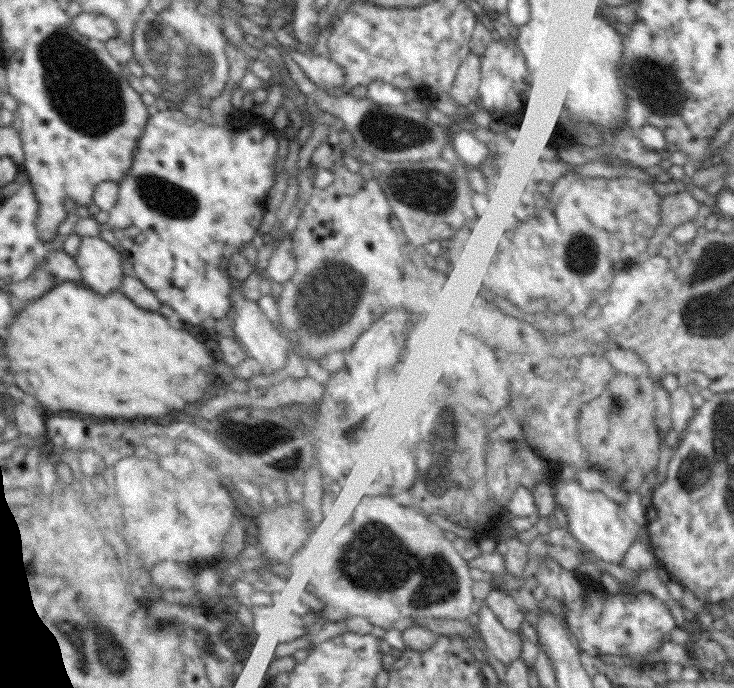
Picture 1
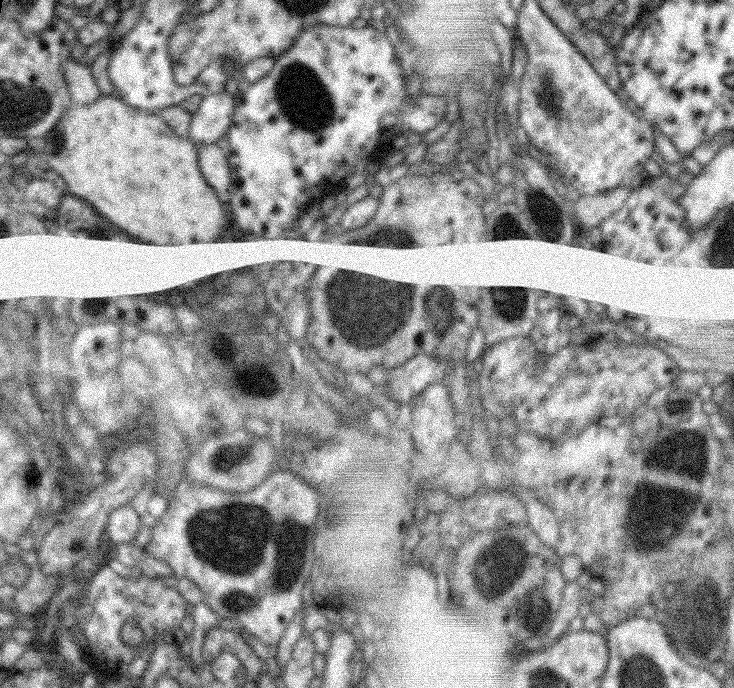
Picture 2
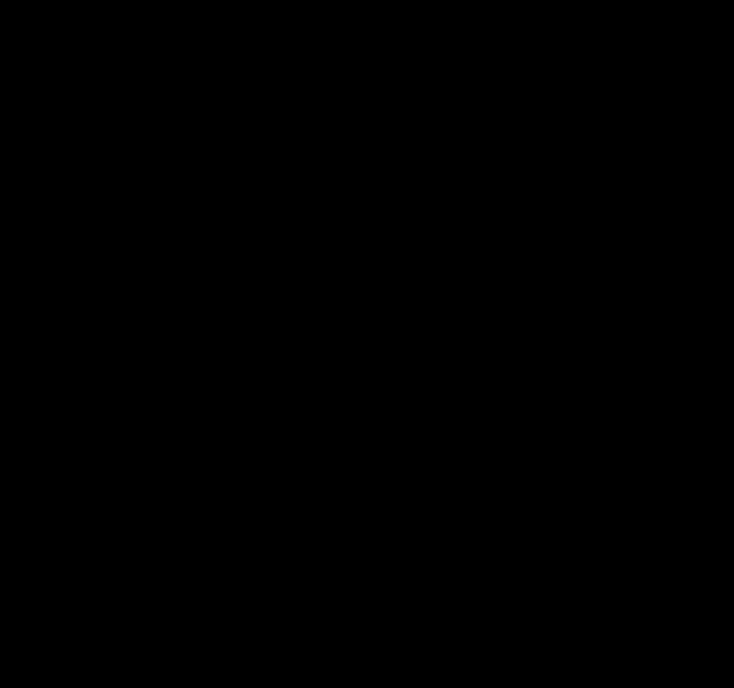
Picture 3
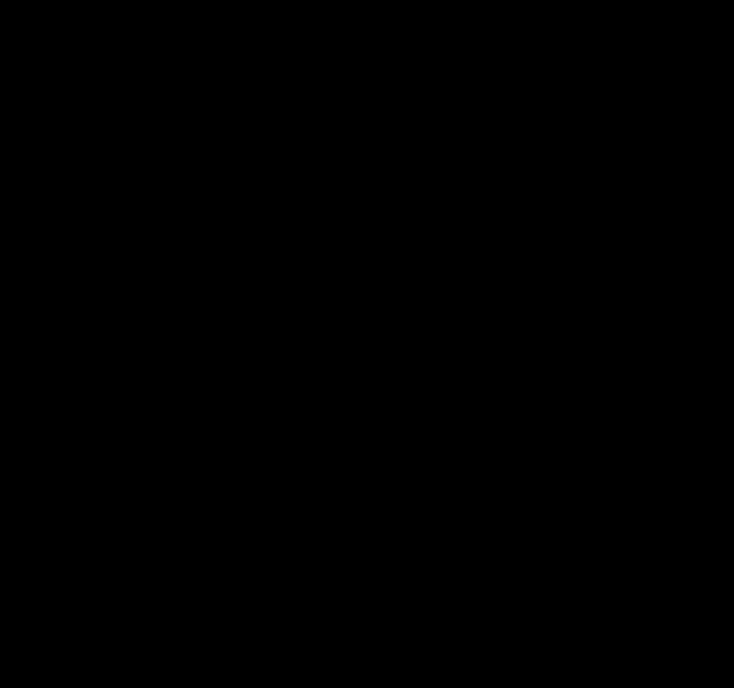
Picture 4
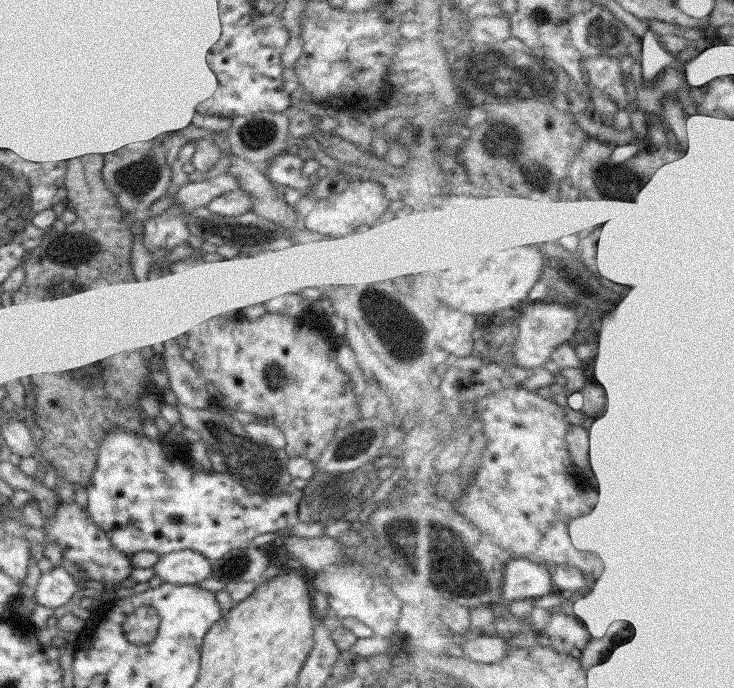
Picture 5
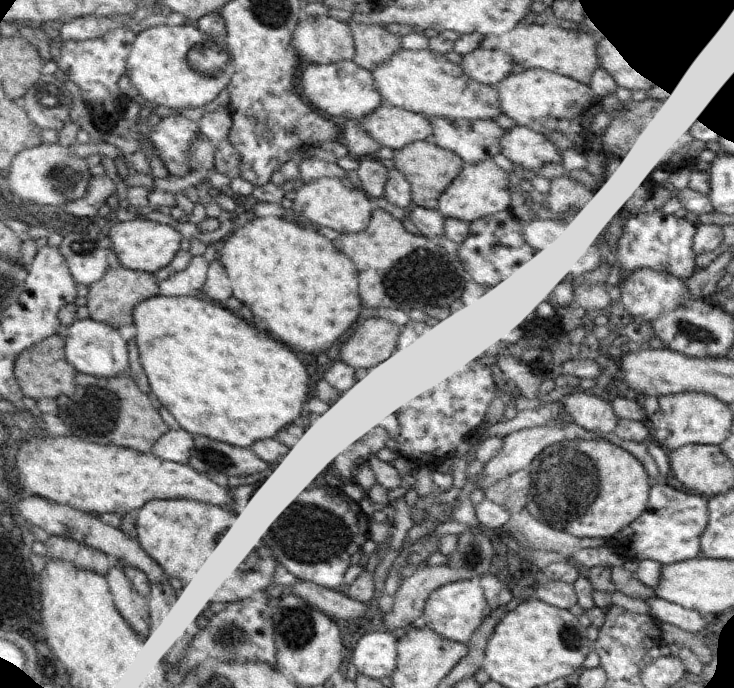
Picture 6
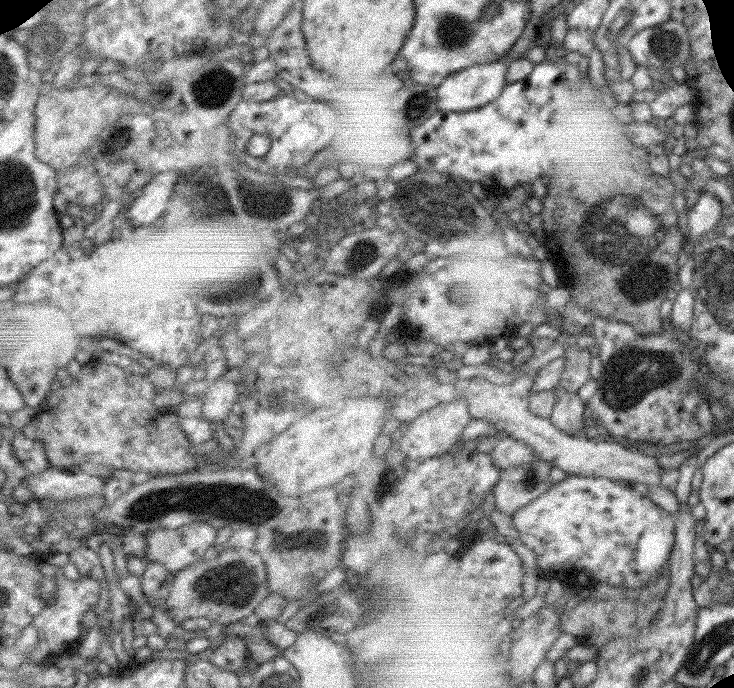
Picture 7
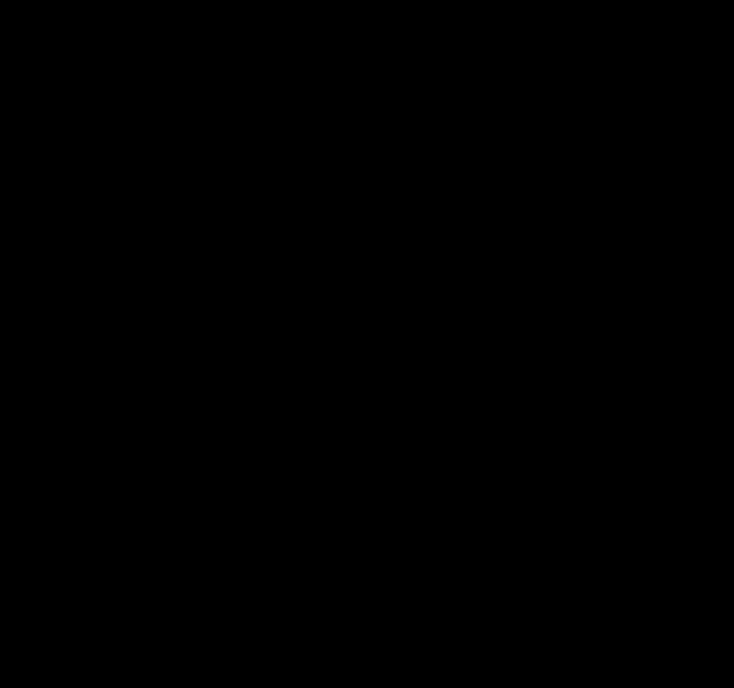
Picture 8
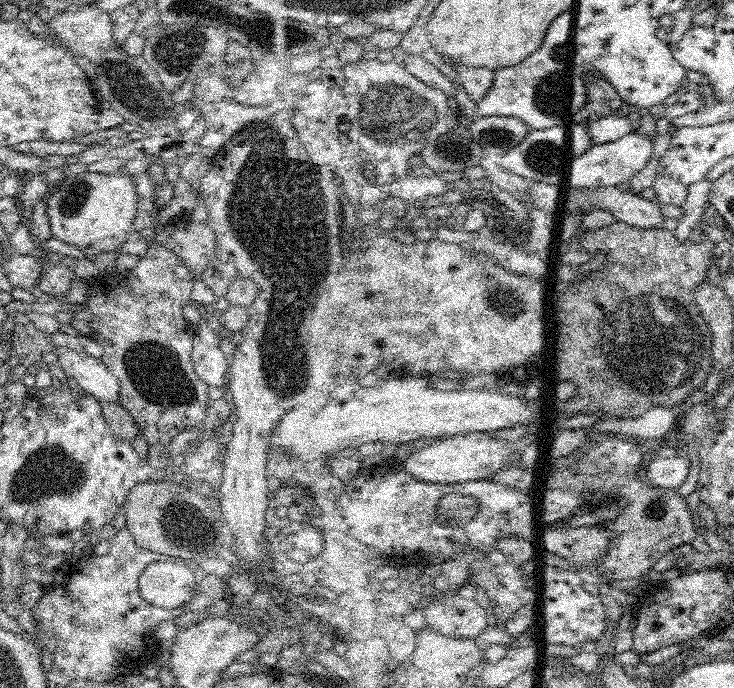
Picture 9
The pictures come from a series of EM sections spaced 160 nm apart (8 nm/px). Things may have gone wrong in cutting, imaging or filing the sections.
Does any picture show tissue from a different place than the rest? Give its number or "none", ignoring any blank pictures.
6

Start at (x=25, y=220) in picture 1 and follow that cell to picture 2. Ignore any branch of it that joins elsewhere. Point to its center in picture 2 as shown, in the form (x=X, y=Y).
(x=139, y=65)

